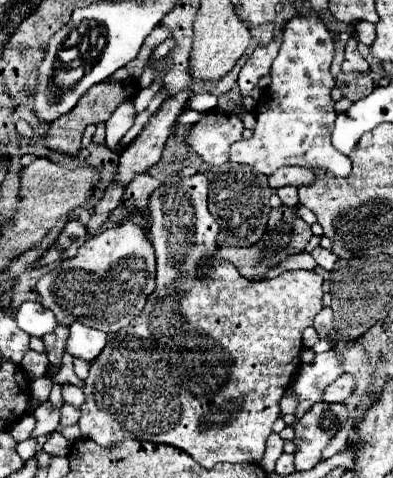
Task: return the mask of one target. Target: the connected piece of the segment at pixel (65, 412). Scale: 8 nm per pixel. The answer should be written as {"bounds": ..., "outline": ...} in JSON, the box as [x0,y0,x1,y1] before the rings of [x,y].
{"bounds":[60,403,81,427],"outline":[[[64,403],[61,407],[60,425],[63,427],[76,424],[81,416],[80,408]]]}

